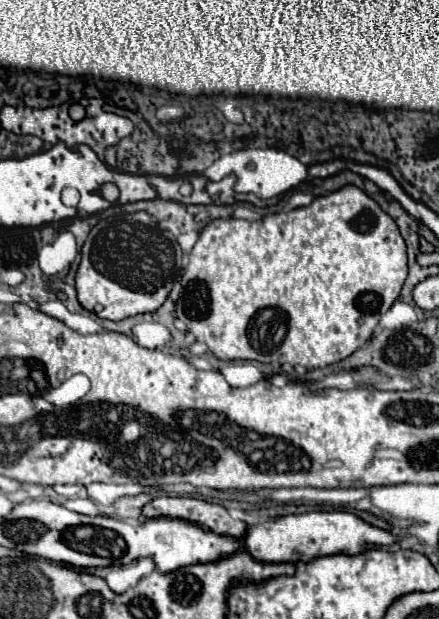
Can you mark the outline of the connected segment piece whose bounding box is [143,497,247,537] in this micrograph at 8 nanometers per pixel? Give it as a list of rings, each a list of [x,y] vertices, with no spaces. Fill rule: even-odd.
[[[157,497],[143,507],[143,515],[149,519],[155,517],[187,519],[215,533],[227,533],[233,537],[241,537],[247,527],[243,521],[233,519],[225,507],[191,497]]]

